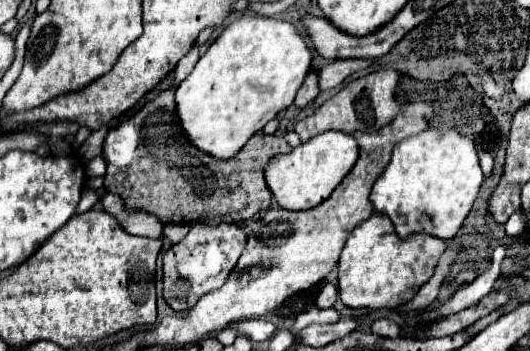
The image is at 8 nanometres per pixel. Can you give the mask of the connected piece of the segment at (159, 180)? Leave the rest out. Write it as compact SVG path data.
M174 89L162 91L154 101L146 103L130 117L142 135L138 155L128 167L108 165L104 189L124 199L128 209L154 213L162 223L190 225L196 221L230 215L236 221L248 221L270 207L272 193L266 189L264 165L274 155L290 153L292 147L278 135L258 133L230 161L214 159L194 145L188 145L176 117Z

